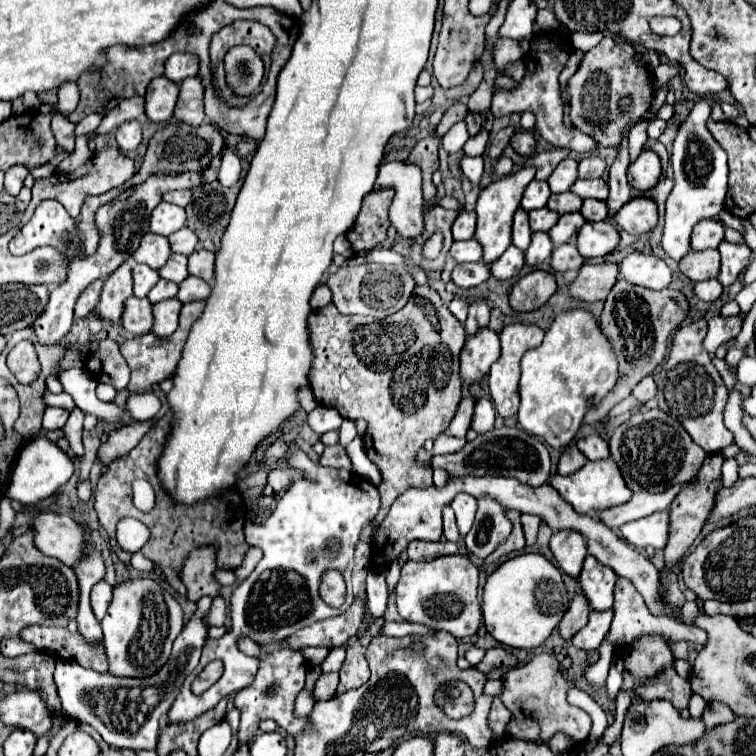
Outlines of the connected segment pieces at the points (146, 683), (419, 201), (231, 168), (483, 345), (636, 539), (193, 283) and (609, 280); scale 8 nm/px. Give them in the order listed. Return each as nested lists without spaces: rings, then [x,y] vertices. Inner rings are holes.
[[[201,597],[197,603],[195,619],[187,623],[187,627],[175,639],[169,663],[147,679],[123,679],[113,677],[109,673],[99,673],[93,669],[85,669],[75,661],[57,661],[55,683],[59,697],[63,701],[63,711],[79,721],[89,723],[97,729],[97,733],[113,747],[127,749],[155,749],[159,741],[161,721],[167,715],[171,703],[175,701],[185,677],[197,667],[201,657],[201,647],[207,639],[207,625],[203,623],[203,615],[209,611],[213,597]]]
[[[385,161],[379,169],[379,177],[375,181],[375,189],[381,187],[391,187],[395,189],[395,197],[393,203],[389,207],[389,221],[391,225],[397,229],[397,233],[405,239],[405,241],[413,241],[419,235],[423,235],[425,231],[425,201],[421,195],[421,169],[413,163],[405,163],[405,161]]]
[[[225,144],[225,157],[223,157],[223,163],[219,169],[219,181],[223,181],[223,185],[233,185],[239,181],[239,173],[241,173],[241,161]]]
[[[481,329],[477,335],[467,339],[461,351],[461,379],[467,385],[479,383],[487,373],[489,365],[499,357],[501,345],[497,333]]]
[[[663,511],[621,525],[619,535],[623,535],[623,539],[627,539],[631,545],[637,547],[663,549],[667,543],[667,529],[669,529],[669,513]]]
[[[187,277],[185,281],[179,283],[179,293],[177,293],[177,299],[181,303],[189,303],[189,301],[197,301],[197,299],[207,299],[211,293],[211,287],[209,283],[205,283],[203,279],[199,277]]]
[[[583,263],[577,279],[569,285],[569,295],[585,303],[605,301],[607,293],[617,281],[617,275],[619,267],[615,263]]]

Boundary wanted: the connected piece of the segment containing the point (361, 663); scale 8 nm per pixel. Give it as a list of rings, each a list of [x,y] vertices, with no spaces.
[[[380,617],[377,621],[373,621],[371,629],[363,637],[359,637],[359,639],[353,637],[349,641],[347,657],[345,657],[345,663],[343,663],[341,671],[339,671],[337,695],[347,691],[347,689],[361,687],[363,683],[369,681],[369,665],[367,665],[367,659],[365,659],[365,651],[367,651],[367,645],[371,643],[371,639],[380,634],[384,623],[384,619]]]

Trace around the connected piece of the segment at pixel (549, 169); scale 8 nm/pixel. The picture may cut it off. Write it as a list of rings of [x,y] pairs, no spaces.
[[[507,145],[507,147],[503,149],[503,155],[505,155],[505,157],[511,157],[515,165],[521,165],[521,167],[533,165],[533,167],[537,169],[535,179],[547,179],[547,177],[553,173],[553,169],[555,169],[563,159],[567,159],[569,149],[559,149],[559,147],[555,147],[555,149],[545,149],[545,151],[539,151],[539,153],[531,155],[531,157],[527,157],[527,159],[523,159],[521,155],[517,155],[517,153],[513,151],[511,145]]]

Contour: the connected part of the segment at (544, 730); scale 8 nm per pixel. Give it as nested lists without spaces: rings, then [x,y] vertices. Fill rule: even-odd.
[[[539,653],[529,663],[509,669],[501,681],[503,691],[499,693],[499,697],[511,711],[511,721],[507,725],[509,739],[549,745],[555,733],[565,733],[573,741],[575,749],[579,749],[587,741],[591,731],[591,717],[583,709],[567,701],[567,691],[571,689],[571,683],[563,677],[559,661],[553,655]]]

